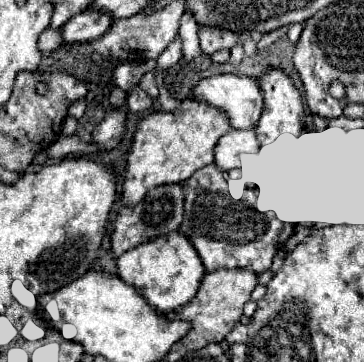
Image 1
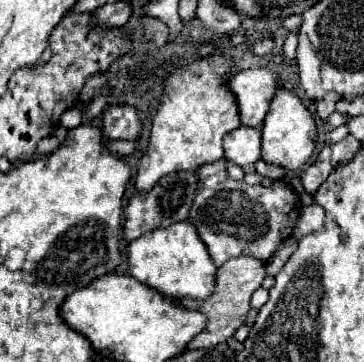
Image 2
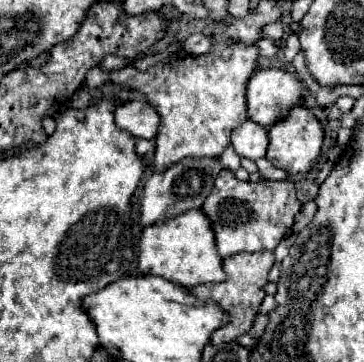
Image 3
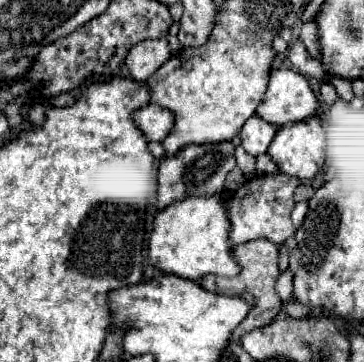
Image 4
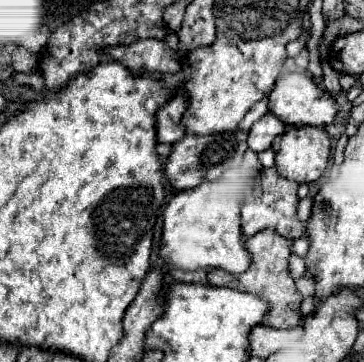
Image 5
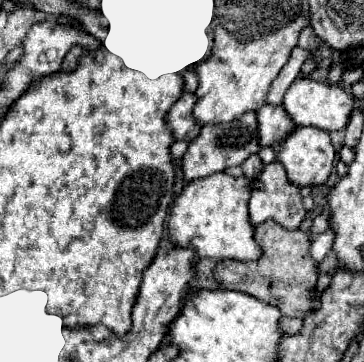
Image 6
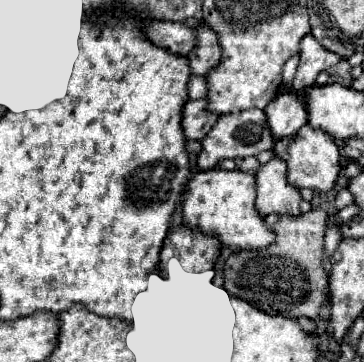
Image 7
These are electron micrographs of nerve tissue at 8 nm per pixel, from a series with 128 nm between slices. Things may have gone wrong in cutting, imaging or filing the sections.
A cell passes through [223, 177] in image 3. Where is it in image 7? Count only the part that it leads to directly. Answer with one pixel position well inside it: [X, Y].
[275, 195]

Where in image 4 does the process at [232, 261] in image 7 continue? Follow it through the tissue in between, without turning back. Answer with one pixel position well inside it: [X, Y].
[256, 283]

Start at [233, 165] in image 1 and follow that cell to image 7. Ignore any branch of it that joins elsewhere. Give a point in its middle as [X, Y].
[287, 113]

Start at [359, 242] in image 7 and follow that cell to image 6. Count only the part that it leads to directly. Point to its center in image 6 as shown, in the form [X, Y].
[321, 344]

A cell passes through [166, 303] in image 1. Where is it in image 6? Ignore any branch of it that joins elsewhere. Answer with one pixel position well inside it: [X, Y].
[211, 217]

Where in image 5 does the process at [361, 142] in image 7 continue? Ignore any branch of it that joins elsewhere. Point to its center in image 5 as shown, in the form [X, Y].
[360, 114]

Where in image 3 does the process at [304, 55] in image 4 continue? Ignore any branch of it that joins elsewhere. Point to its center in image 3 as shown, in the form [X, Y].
[292, 46]

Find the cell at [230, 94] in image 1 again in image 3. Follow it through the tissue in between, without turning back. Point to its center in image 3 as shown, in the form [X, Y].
[271, 94]

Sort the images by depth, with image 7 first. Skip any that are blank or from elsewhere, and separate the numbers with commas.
7, 6, 5, 4, 3, 2, 1

